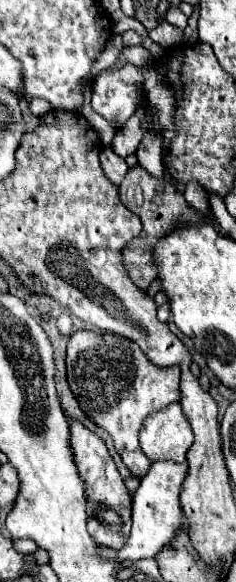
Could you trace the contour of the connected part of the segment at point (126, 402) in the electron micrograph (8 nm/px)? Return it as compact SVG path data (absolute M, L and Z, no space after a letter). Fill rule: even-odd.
M81 330L71 334L67 344L67 382L87 418L111 436L129 472L143 478L151 468L151 460L141 450L139 430L149 414L179 400L179 370L175 366L151 366L143 352L133 342L127 342L127 338Z

